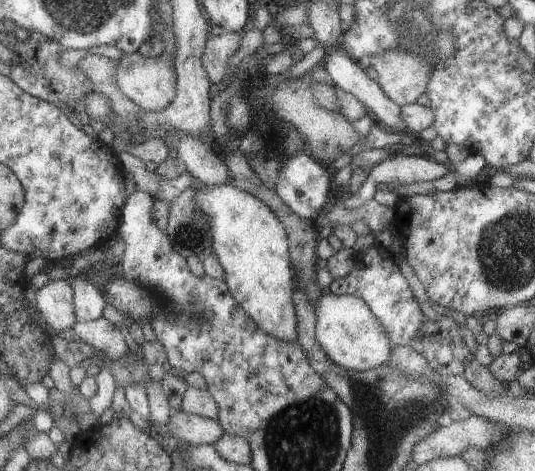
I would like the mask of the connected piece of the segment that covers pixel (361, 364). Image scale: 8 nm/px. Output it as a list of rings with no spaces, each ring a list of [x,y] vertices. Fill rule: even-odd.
[[[333,292],[323,293],[316,303],[316,338],[331,361],[360,372],[388,363],[391,348],[395,346],[368,303],[351,294],[338,296]]]

